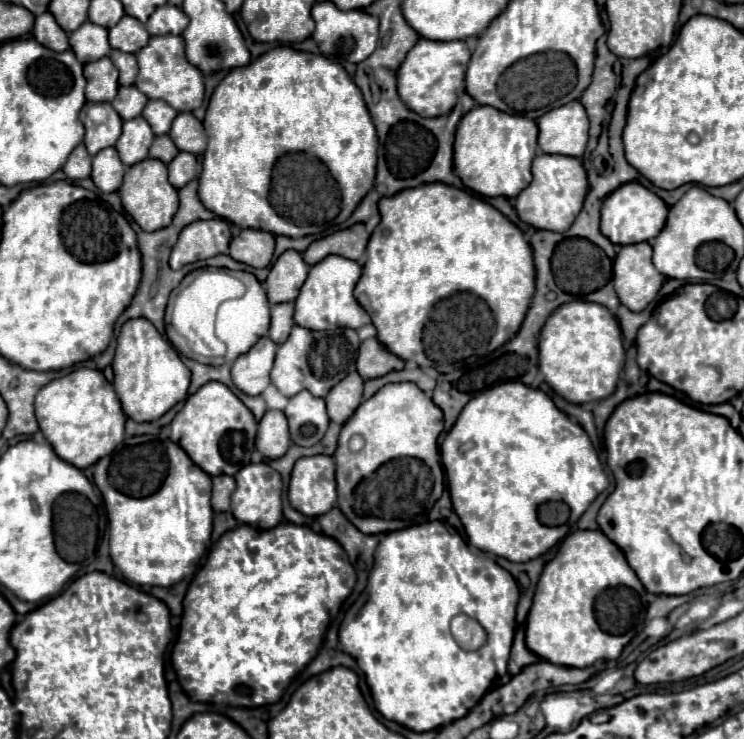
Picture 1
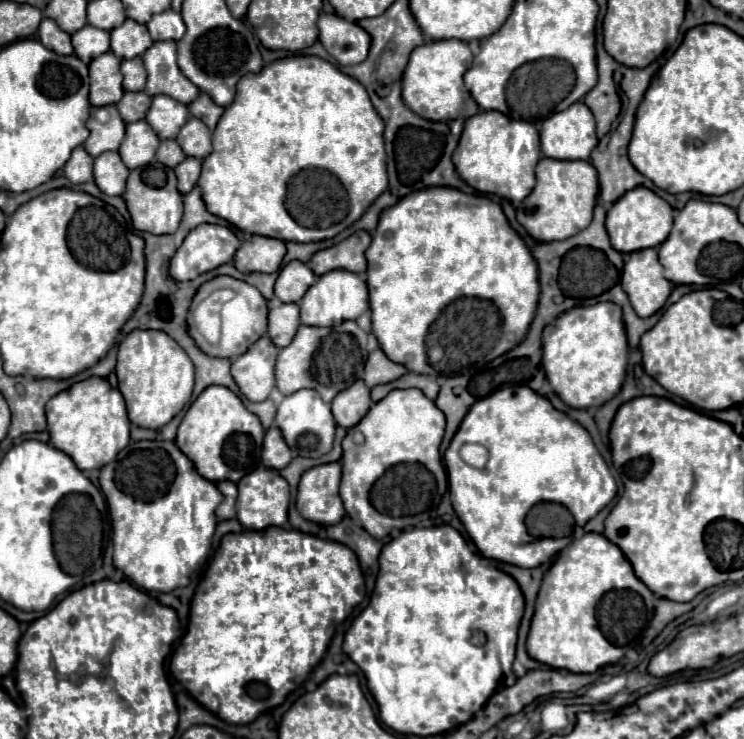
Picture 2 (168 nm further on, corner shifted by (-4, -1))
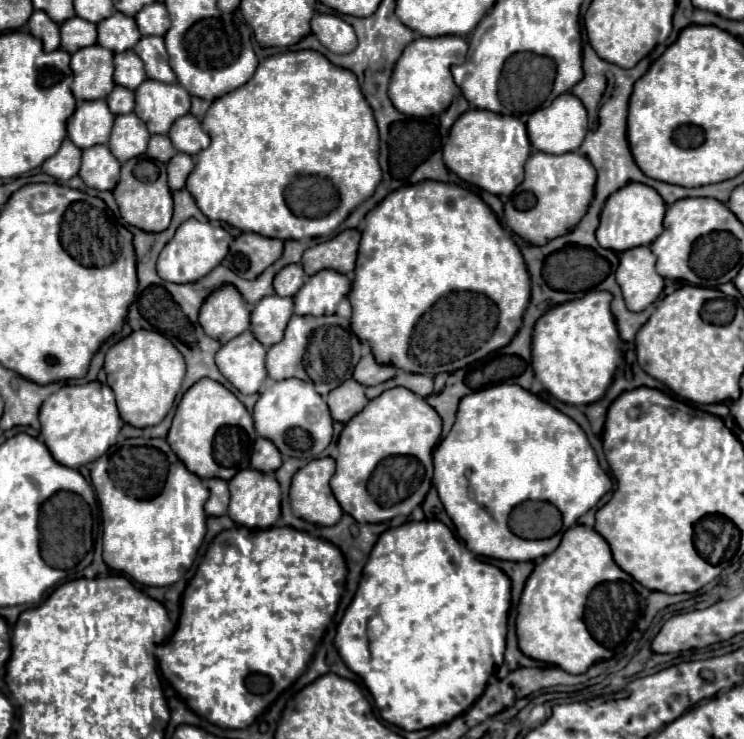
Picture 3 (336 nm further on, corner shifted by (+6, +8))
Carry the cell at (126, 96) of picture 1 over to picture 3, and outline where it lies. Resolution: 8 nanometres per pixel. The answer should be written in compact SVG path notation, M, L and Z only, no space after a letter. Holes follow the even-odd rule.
M116 86L108 94L106 102L108 102L108 108L112 110L112 114L116 114L116 116L118 114L128 114L128 112L134 110L134 92L124 88L124 86Z

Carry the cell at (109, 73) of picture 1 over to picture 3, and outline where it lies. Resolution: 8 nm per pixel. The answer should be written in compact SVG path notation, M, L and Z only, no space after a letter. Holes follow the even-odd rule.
M100 44L86 46L72 54L70 60L70 68L74 72L72 94L78 102L106 98L112 92L114 88L112 58L114 54Z

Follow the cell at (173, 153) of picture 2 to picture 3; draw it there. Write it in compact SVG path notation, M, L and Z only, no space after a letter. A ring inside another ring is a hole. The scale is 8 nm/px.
M152 136L150 144L148 144L148 156L152 160L160 160L160 162L168 162L172 158L172 154L176 154L172 142L168 136Z

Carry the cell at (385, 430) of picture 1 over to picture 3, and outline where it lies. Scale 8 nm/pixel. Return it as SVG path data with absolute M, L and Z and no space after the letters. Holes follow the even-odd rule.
M392 388L370 400L366 408L356 414L342 430L338 438L338 458L336 474L330 480L332 492L340 502L342 510L356 518L358 522L388 522L396 516L410 516L412 510L422 504L430 486L432 486L432 450L438 444L442 434L442 420L436 410L420 396L408 388ZM376 478L376 480L374 480ZM368 482L374 482L374 488L368 490Z

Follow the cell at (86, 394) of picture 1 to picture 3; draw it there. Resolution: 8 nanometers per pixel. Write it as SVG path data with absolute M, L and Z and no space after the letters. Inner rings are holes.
M88 382L84 386L62 386L58 392L46 398L40 408L40 434L56 462L68 468L80 468L104 454L116 444L122 428L122 418L116 408L110 386L100 382Z

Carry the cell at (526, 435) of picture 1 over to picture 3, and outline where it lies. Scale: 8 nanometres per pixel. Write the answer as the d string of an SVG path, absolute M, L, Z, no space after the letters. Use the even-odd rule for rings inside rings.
M504 382L472 392L460 400L450 434L434 450L434 486L458 536L466 542L470 552L486 558L528 562L556 550L556 540L550 536L574 526L580 516L594 508L612 488L612 480L600 468L584 430L570 416L542 402L522 386Z

